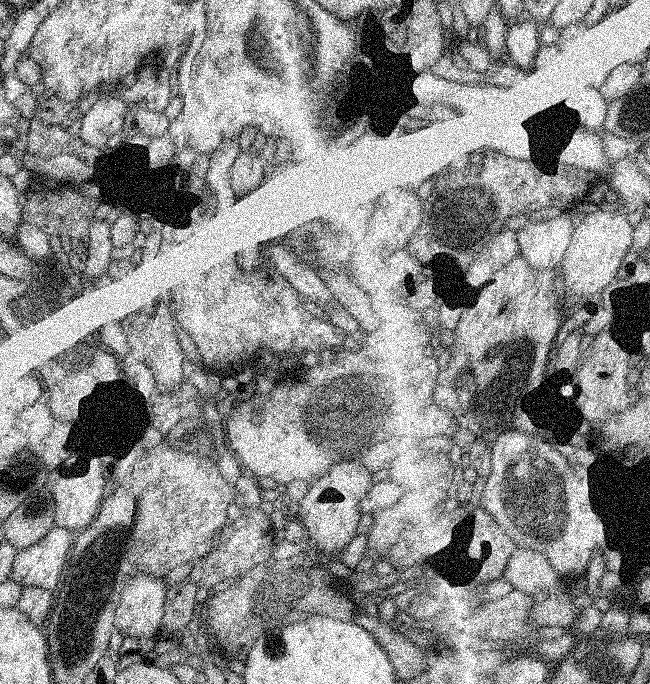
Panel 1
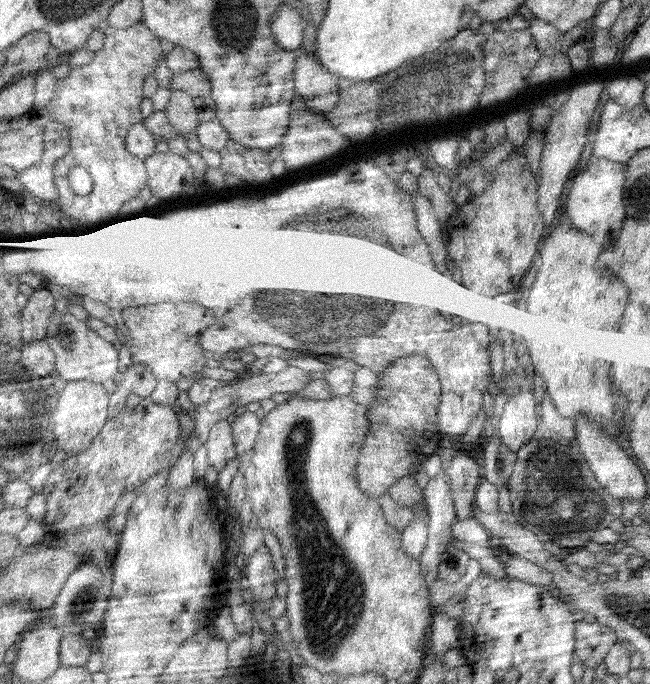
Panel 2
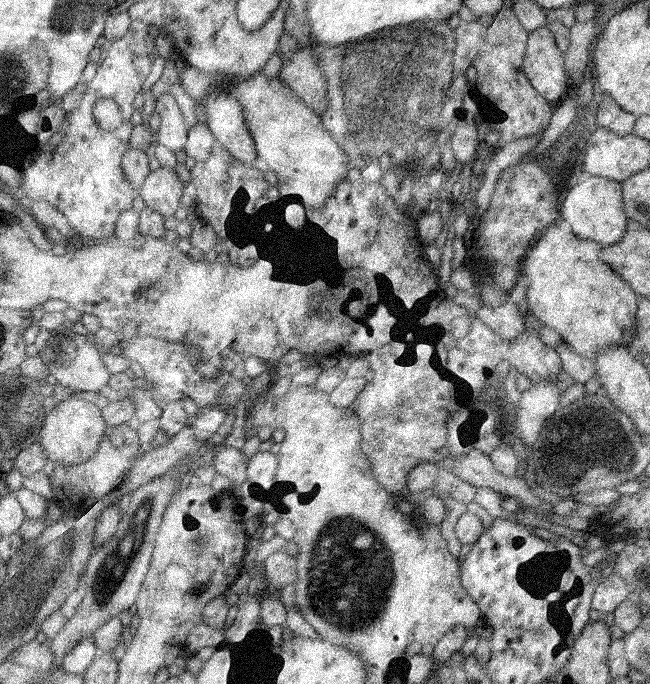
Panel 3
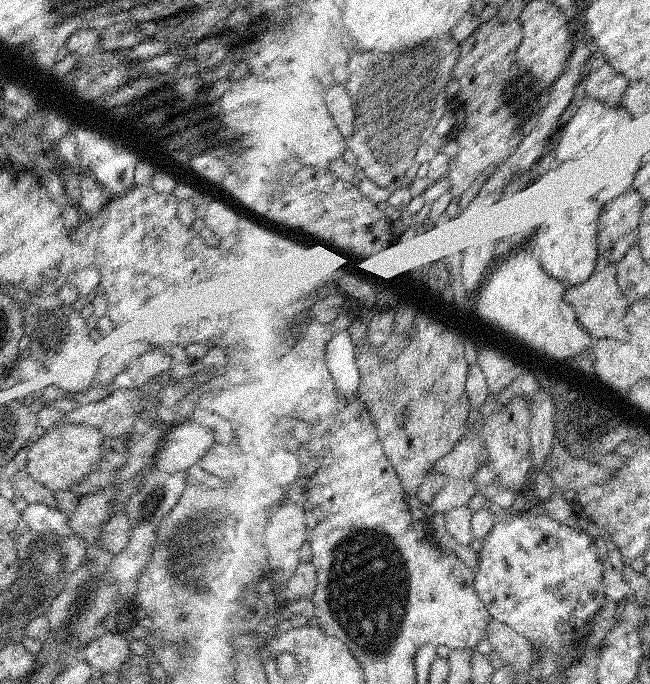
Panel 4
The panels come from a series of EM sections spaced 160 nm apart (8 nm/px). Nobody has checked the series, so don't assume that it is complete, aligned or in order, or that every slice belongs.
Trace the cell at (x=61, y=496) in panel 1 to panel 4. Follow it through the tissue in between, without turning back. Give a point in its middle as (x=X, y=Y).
(x=566, y=241)

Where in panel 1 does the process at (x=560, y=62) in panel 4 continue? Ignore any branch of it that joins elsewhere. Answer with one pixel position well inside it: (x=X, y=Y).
(x=139, y=613)

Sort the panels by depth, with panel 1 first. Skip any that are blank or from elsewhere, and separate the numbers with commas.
1, 2, 3, 4

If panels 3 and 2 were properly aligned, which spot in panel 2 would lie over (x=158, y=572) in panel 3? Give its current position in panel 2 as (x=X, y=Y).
(x=132, y=606)

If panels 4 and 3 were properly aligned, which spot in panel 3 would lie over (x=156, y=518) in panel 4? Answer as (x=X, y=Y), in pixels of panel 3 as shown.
(x=160, y=502)

